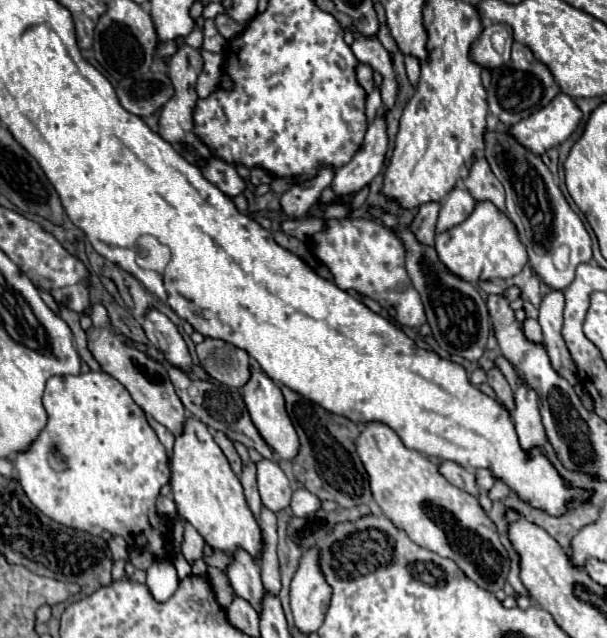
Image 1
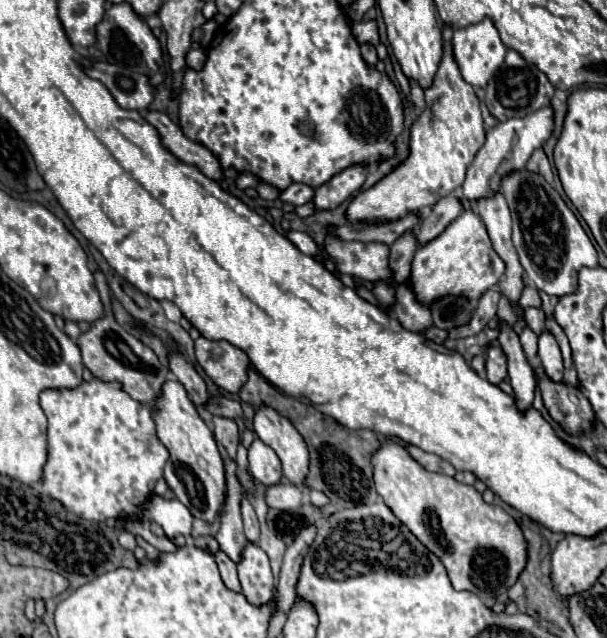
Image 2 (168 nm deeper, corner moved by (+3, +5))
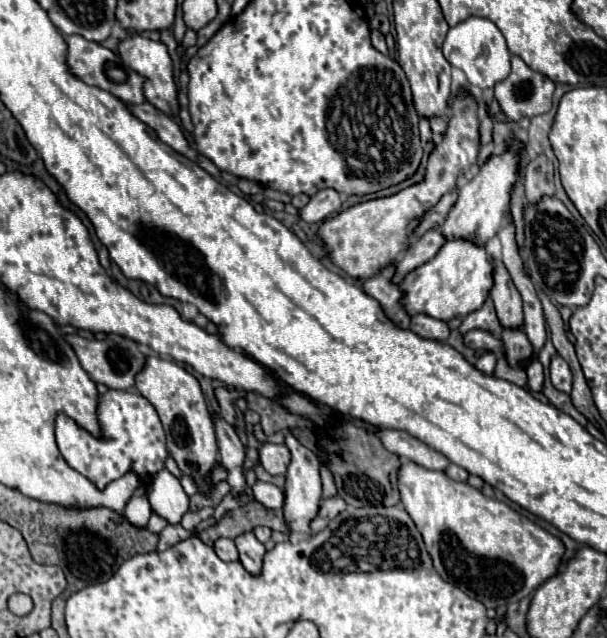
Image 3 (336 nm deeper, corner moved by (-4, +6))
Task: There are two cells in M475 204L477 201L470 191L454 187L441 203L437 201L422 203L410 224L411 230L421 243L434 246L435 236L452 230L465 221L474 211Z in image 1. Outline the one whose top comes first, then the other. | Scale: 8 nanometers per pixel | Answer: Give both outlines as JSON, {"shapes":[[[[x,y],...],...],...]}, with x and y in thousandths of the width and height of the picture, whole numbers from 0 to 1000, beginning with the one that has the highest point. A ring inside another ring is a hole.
{"shapes":[[[[748,293],[727,317],[720,345],[722,365],[745,361],[766,346],[783,328],[786,315],[769,296]]],[[[720,315],[695,318],[689,324],[690,332],[679,345],[675,354],[694,381],[715,386],[717,370],[722,367],[718,359],[725,324],[727,318]]]]}

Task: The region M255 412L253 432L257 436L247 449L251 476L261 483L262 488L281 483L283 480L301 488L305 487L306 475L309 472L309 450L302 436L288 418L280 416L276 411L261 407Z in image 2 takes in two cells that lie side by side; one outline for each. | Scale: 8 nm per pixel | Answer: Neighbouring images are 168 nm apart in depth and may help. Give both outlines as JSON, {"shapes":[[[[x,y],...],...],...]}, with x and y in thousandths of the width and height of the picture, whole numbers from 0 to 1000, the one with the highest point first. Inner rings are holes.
{"shapes":[[[[442,638],[422,641],[417,671],[423,687],[445,699],[463,726],[468,752],[502,763],[509,740],[509,705],[504,693],[474,655]]],[[[418,687],[407,704],[410,740],[425,752],[432,765],[466,755],[466,740],[455,708],[435,696],[428,687]]]]}

